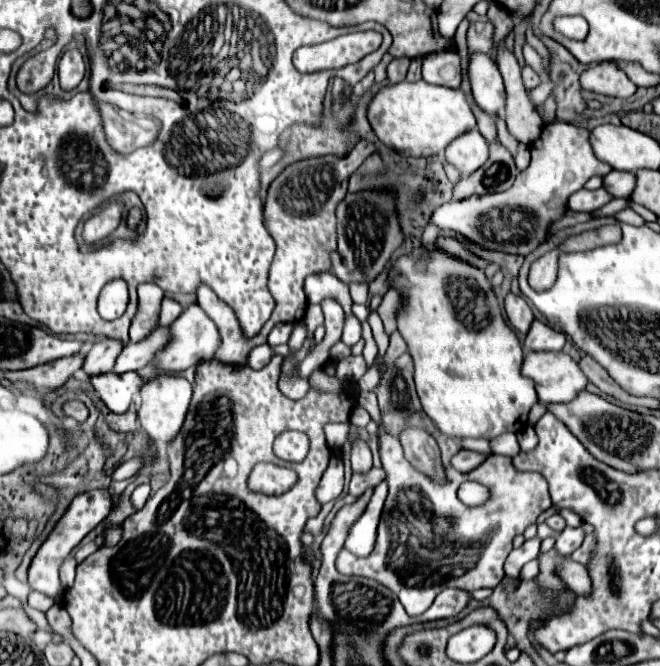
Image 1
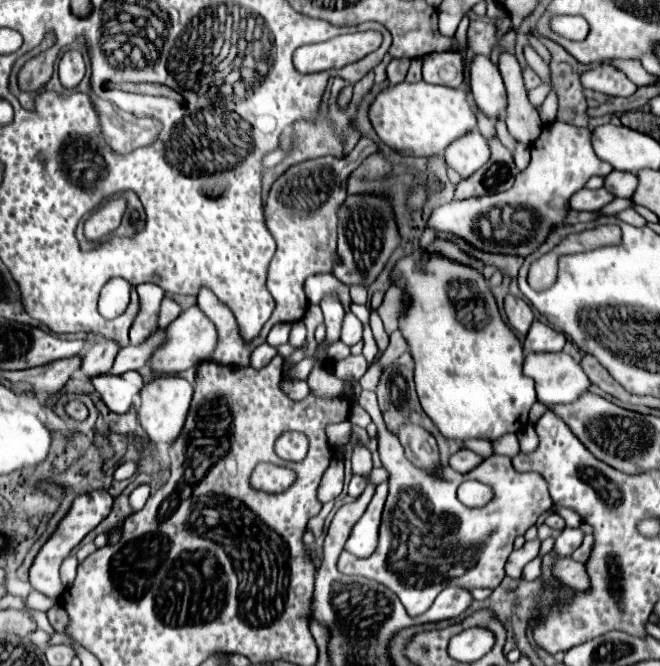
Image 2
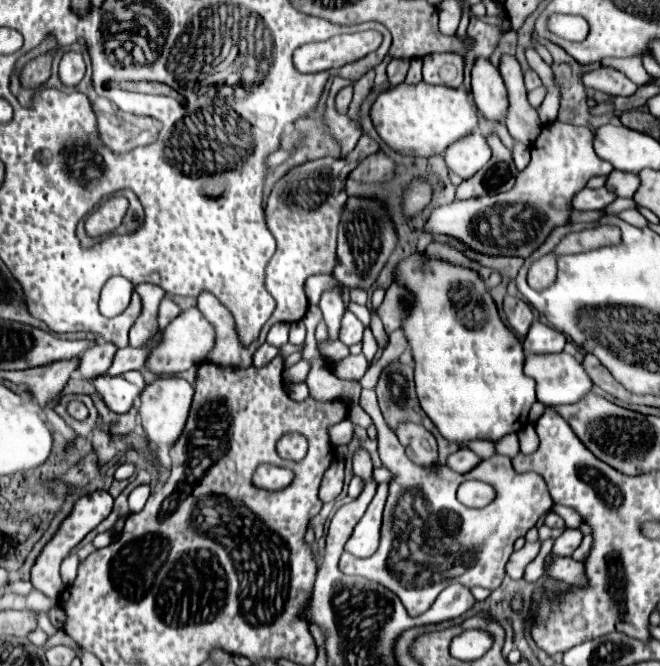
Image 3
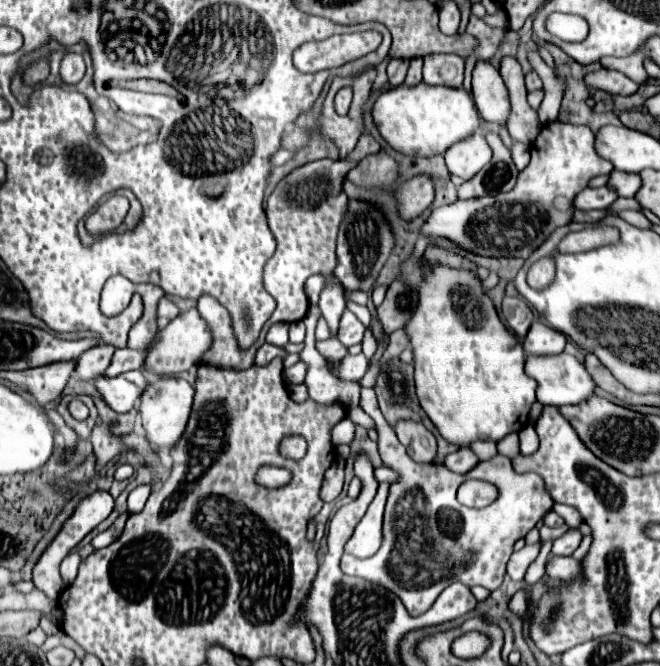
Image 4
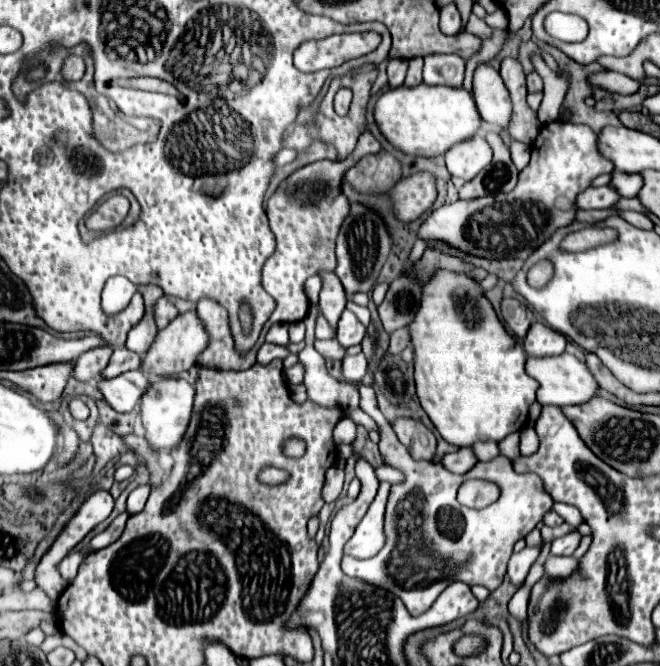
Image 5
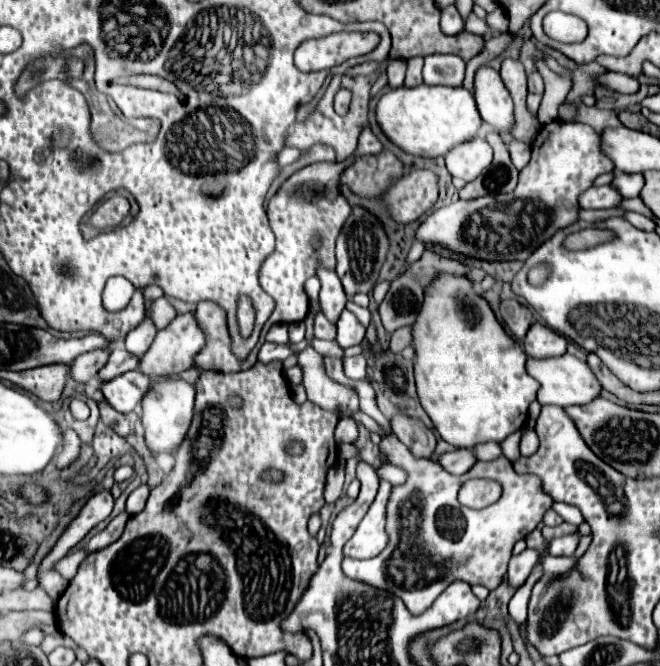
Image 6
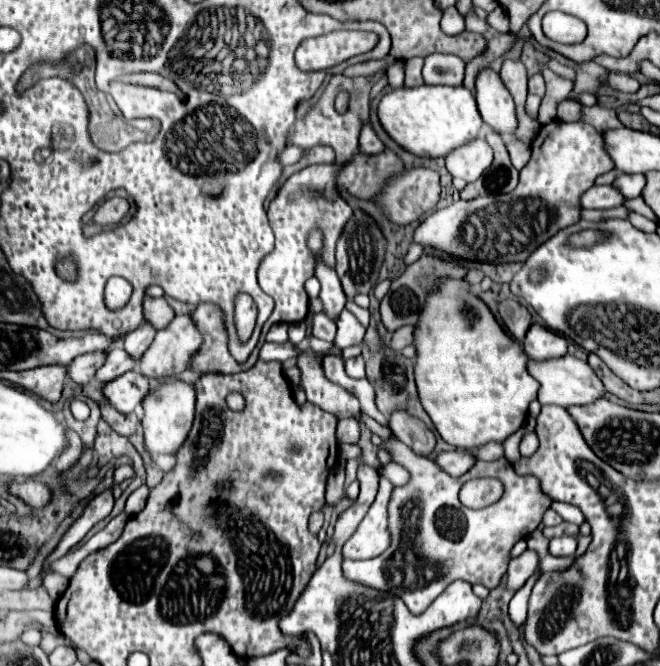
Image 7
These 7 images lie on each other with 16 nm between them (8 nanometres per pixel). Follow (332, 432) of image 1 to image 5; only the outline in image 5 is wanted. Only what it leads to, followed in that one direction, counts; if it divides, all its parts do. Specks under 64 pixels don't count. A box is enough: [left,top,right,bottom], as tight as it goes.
[334,418,356,444]

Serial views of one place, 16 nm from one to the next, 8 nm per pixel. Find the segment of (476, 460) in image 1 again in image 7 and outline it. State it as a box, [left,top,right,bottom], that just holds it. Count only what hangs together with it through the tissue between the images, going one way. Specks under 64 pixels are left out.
[434,450,474,476]

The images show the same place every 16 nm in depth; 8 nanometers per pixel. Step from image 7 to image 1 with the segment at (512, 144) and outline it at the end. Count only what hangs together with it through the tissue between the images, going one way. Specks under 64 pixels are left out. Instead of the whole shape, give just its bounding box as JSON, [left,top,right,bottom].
[514,144,530,170]

